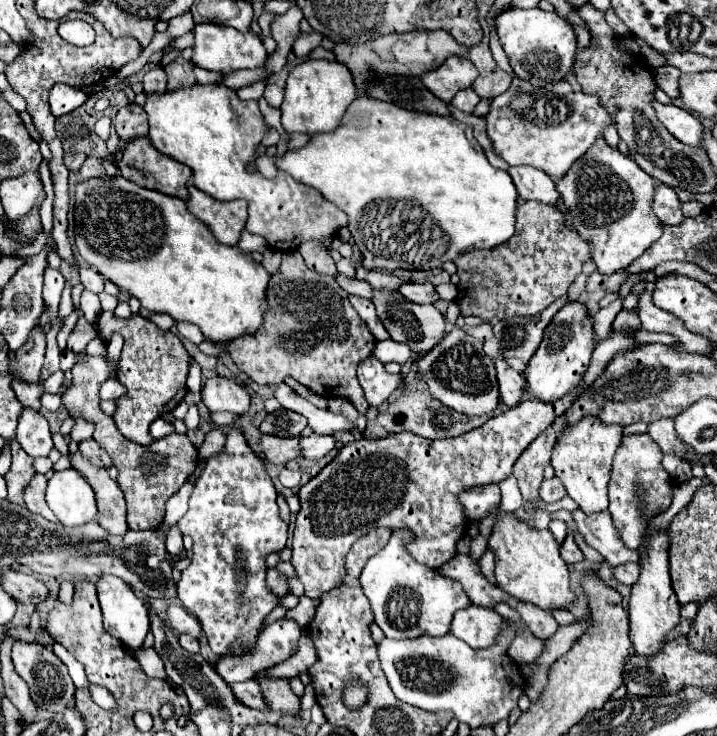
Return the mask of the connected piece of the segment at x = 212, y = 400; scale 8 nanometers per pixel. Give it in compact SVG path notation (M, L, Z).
M227 378L207 380L201 390L201 396L209 412L231 412L241 416L249 410L251 404L247 390Z

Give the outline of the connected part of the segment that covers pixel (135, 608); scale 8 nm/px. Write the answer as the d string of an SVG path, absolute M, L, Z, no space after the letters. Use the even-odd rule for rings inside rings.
M101 576L97 580L97 594L103 610L103 624L111 636L121 640L131 650L139 650L143 646L143 640L149 632L149 608L147 604L133 592L133 588L119 580L117 576Z

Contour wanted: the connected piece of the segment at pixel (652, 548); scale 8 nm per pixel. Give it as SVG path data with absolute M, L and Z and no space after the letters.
M659 532L651 538L647 558L641 560L641 576L633 584L633 592L629 598L629 622L631 622L631 640L635 652L639 656L655 656L659 648L669 640L669 634L677 628L679 616L679 602L671 588L669 578L669 562L667 562L667 532Z

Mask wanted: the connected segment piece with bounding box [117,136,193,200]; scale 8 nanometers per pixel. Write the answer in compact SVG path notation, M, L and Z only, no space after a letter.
M139 136L139 138L125 142L119 152L121 152L121 158L117 160L117 168L121 170L121 176L125 180L131 180L131 182L135 182L143 188L149 188L149 190L163 192L167 196L177 196L177 198L187 200L187 196L189 196L187 182L193 176L191 168L169 158L169 156L165 156L165 154L161 154L157 148L153 148L153 144L147 136Z

